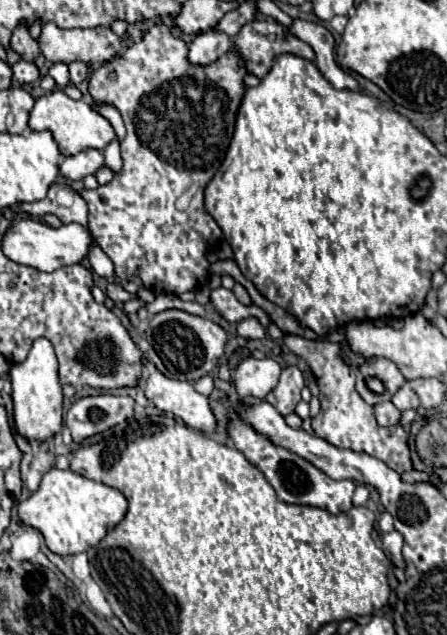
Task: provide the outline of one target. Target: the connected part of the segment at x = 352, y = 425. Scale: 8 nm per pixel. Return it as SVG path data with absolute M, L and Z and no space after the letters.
M285 335L285 345L291 353L305 359L317 379L319 385L319 401L321 411L317 417L313 417L313 431L317 437L325 439L327 443L339 447L339 449L351 449L355 453L367 453L375 459L389 465L393 471L403 473L411 471L411 457L409 457L409 445L407 445L407 433L403 427L381 427L375 421L371 405L367 405L359 393L355 391L355 373L351 367L347 367L341 359L341 345L329 343L329 341L307 341L303 337Z

